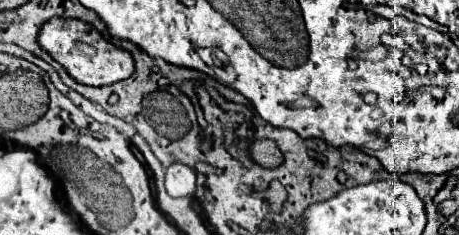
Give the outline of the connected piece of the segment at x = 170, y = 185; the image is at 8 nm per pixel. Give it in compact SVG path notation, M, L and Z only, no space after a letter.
M181 163L172 164L166 171L164 187L170 197L192 197L196 189L194 169Z

